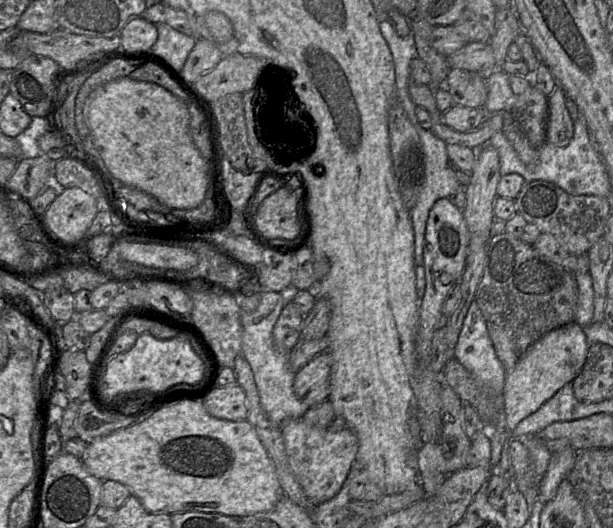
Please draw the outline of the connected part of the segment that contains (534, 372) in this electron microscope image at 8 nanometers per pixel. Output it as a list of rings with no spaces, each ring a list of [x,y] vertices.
[[[575,322],[552,330],[533,343],[515,367],[506,373],[502,415],[507,429],[513,430],[560,388],[572,383],[585,363],[587,352],[584,328]]]

